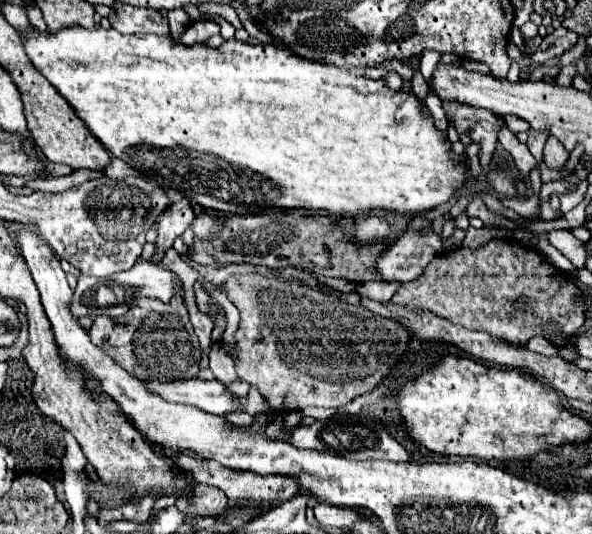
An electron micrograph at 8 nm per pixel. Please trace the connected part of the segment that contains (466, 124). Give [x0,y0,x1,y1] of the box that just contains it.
[443,102,505,168]

